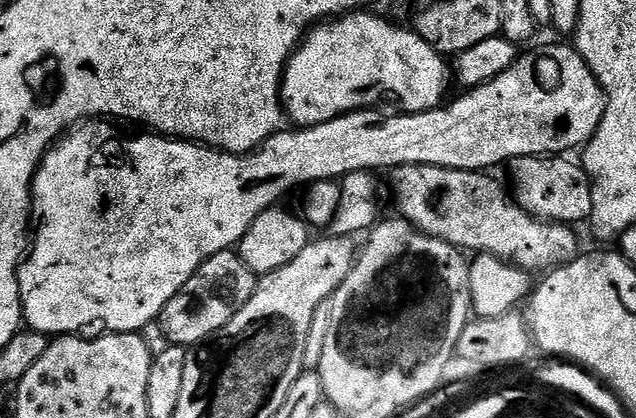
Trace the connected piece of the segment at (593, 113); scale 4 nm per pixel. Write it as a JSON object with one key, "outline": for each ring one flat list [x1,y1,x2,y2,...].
{"outline":[[547,44,547,45,545,45,545,46,544,46,544,48,535,48,535,49,534,49,534,48,535,48,535,47,532,47,532,48,531,48,531,49,530,49,530,50,527,50,527,51,531,51,531,50,532,50,532,52,527,52,527,53,525,53,525,54,524,54,524,56,523,56,523,53,522,53,522,55,520,55,520,56,519,56,519,57,518,57,518,59,516,59,516,62,515,62,515,64,514,64,514,65,513,65,513,66,509,66,509,70,505,70,505,74,501,74,501,75,500,75,500,76,498,76,498,77,497,77,497,78,493,78,493,82,489,82,489,83,488,83,488,84,483,84,483,85,481,85,481,87,479,87,479,88,473,88,473,89,470,89,470,90,467,90,467,91,464,91,464,92,463,92,463,93,462,93,462,95,463,95,463,97,461,97,461,98,460,98,460,100,455,100,455,101,453,101,453,102,452,102,452,104,451,104,451,105,449,105,449,104,450,104,450,103,448,103,448,104,447,104,447,105,446,105,446,106,440,106,440,107,437,107,437,108,431,108,431,109,430,109,430,110,429,110,429,111,428,111,428,112,409,112,409,113,406,113,406,114,398,114,398,115,399,115,399,116,382,116,382,114,381,114,381,113,379,113,379,112,375,112,375,111,379,111,379,110,360,110,360,111,358,111,358,112,346,112,346,114,345,114,345,115,344,115,344,116,338,116,338,117,337,117,337,118,333,118,333,119,332,119,332,120,330,120,330,121,329,121,329,122,321,122,321,123,320,123,320,124,318,124,318,125,317,125,317,126,313,126,313,127,312,127,312,128,299,128,299,129,298,129,298,130,291,130,291,131,295,131,295,132,286,132,286,130,280,130,280,131,278,131,278,132,275,132,275,133,274,133,274,134,272,134,272,136,270,136,270,138,269,138,269,139,267,139,267,140,266,140,266,141,265,141,265,142,264,142,264,144,262,144,262,146,261,146,261,147,260,147,260,148,259,148,259,149,258,149,258,150,256,150,256,151,254,151,254,152,252,152,252,153,250,153,250,154,240,154,240,153,238,153,238,152,221,152,221,151,219,151,219,149,218,149,218,148,209,148,209,147,206,147,206,146,204,146,204,145,202,145,202,144,200,144,200,143,198,143,198,142,192,142,192,141,189,141,189,140,184,140,184,139,182,139,182,138,173,138,173,139,171,139,171,140,170,140,170,142,169,142,169,143,167,143,167,144,163,144,163,140,134,140,134,141,133,141,133,142,132,142,132,140,119,140,119,136,115,136,115,132,111,132,111,124,110,124,110,126,109,126,109,127,108,127,108,128,87,128,87,127,86,127,86,126,84,126,84,125,83,125,83,124,82,124,82,123,80,123,80,124,79,124,79,125,78,125,78,126,76,126,76,127,74,127,74,128,72,128,72,129,70,129,70,131,68,131,68,132,67,132,67,133,66,133,66,135,64,135,64,136,63,136,63,137,62,137,62,138,60,138,60,139,58,139,58,140,56,140,56,141,55,141,55,143,54,143,54,144,52,144,52,145,51,145,51,149,49,149,49,150,48,150,48,152,46,152,46,153,45,153,45,154,44,154,44,156,43,156,43,161,41,161,41,163,40,163,40,164,39,164,39,169,38,169,38,170,37,170,37,171,36,171,36,172,35,172,35,177,34,177,34,178,33,178,33,182,32,182,32,183,31,183,31,211,32,211,32,213,33,213,33,216,34,216,34,219,35,219,35,220,36,220,36,221,37,221,37,227,36,227,36,228,35,228,35,229,34,229,34,232,33,232,33,243,32,243,32,244,31,244,31,245,30,245,30,248,29,248,29,251,28,251,28,252,27,252,27,253,26,253,26,256,25,256,25,259,24,259,24,261,23,261,23,263,22,263,22,264,20,264,20,266,19,266,19,293,20,293,20,294,21,294,21,302,22,302,22,303,23,303,23,319,24,319,24,321,25,321,25,324,26,324,26,327,27,327,27,328,28,328,28,329,30,329,30,331,32,331,32,332,43,332,43,333,44,333,44,334,45,334,45,335,46,335,46,336,47,336,47,337,49,337,49,338,54,338,54,337,57,337,57,336,66,336,66,335,68,335,68,334,79,334,79,333,82,333,82,332,83,332,83,331,84,331,84,330,83,330,83,329,82,329,82,328,91,328,91,327,93,327,93,326,94,326,94,324,104,324,104,326,105,326,105,327,104,327,104,329,106,329,106,331,107,331,107,332,139,332,139,331,140,331,140,330,143,330,143,329,144,329,144,328,145,328,145,327,146,327,146,325,147,325,147,324,149,324,149,323,150,323,150,322,152,322,152,321,158,321,158,318,159,318,159,316,160,316,160,314,161,314,161,313,163,313,163,307,164,307,164,306,165,306,165,305,167,305,167,304,168,304,168,303,169,303,169,302,170,302,170,301,171,301,171,299,172,299,172,298,173,298,173,297,175,297,175,295,176,295,176,294,177,294,177,293,178,293,178,292,179,292,179,291,181,291,181,290,182,290,182,288,183,288,183,287,184,287,184,286,185,286,185,282,189,282,189,278,193,278,193,274,194,274,194,273,195,273,195,271,197,271,197,269,199,269,199,268,200,268,200,266,202,266,202,264,203,264,203,263,204,263,204,262,205,262,205,261,207,261,207,260,208,260,208,259,209,259,209,258,213,258,213,257,214,257,214,256,216,256,216,255,217,255,217,254,221,254,221,253,222,253,222,252,229,252,229,251,232,251,232,249,234,249,234,248,235,248,235,247,236,247,236,246,237,246,237,245,239,245,239,243,240,243,240,242,241,242,241,238,245,238,245,234,246,234,246,233,247,233,247,231,248,231,248,230,249,230,249,226,253,226,253,222,257,222,257,218,258,218,258,217,259,217,259,216,260,216,260,215,261,215,261,213,263,213,263,212,264,212,264,211,265,211,265,210,269,210,269,209,270,209,270,208,273,208,273,207,276,207,276,205,278,205,278,204,279,204,279,203,280,203,280,201,282,201,282,200,279,200,279,199,281,199,281,198,282,198,282,196,283,196,283,195,285,195,285,194,286,194,286,192,291,192,291,191,293,191,293,190,294,190,294,188,295,188,295,187,297,187,297,188,296,188,296,189,298,189,298,188,299,188,299,187,300,187,300,186,306,186,306,185,308,185,308,184,312,184,312,183,313,183,313,182,317,182,317,181,318,181,318,180,333,180,333,181,338,181,338,180,339,180,339,179,340,179,340,178,342,178,342,177,344,177,344,176,348,176,348,175,349,175,349,174,353,174,353,173,354,173,354,172,369,172,369,173,374,173,374,172,375,172,375,171,376,171,376,169,375,169,375,168,387,168,387,169,386,169,386,170,394,170,394,169,396,169,396,168,400,168,400,167,401,167,401,166,405,166,405,165,406,165,406,164,428,164,428,165,429,165,429,166,441,166,441,167,442,167,442,168,456,168,456,169,457,169,457,170,469,170,469,171,470,171,470,172,481,172,481,171,484,171,484,170,495,170,495,169,491,169,491,168,495,168,495,167,497,167,497,166,498,166,498,164,503,164,503,163,504,163,504,164,503,164,503,165,506,165,506,164,507,164,507,163,508,163,508,162,510,162,510,161,512,161,512,160,515,160,515,159,519,159,519,158,521,158,521,157,522,157,522,156,536,156,536,157,554,157,554,156,555,156,555,155,556,155,556,154,567,154,567,153,569,153,569,152,567,152,567,151,569,151,569,150,570,150,570,148,576,148,576,150,579,150,579,149,582,149,582,148,583,148,583,147,584,147,584,146,585,146,585,145,586,145,586,144,588,144,588,143,589,143,589,141,590,141,590,140,591,140,591,139,592,139,592,138,593,138,593,134,594,134,594,133,595,133,595,131,596,131,596,130,597,130,597,126,601,126,601,118,602,118,602,117,603,117,603,115,604,115,604,114,605,114,605,106,606,106,606,105,607,105,607,99,606,99,606,98,605,98,605,94,604,94,604,93,603,93,603,88,602,88,602,86,600,86,600,84,599,84,599,83,598,83,598,82,597,82,597,78,596,78,596,77,595,77,595,75,593,75,593,73,592,73,592,72,591,72,591,71,590,71,590,70,589,70,589,66,588,66,588,65,587,65,587,63,586,63,586,62,584,62,584,60,582,60,582,58,580,58,580,56,579,56,579,54,578,54,578,52,576,52,576,51,575,51,575,49,574,49,574,47,571,47,571,46,568,46,568,45,567,45,567,48,566,48,566,46,565,46,565,45,563,45,563,44]]}

